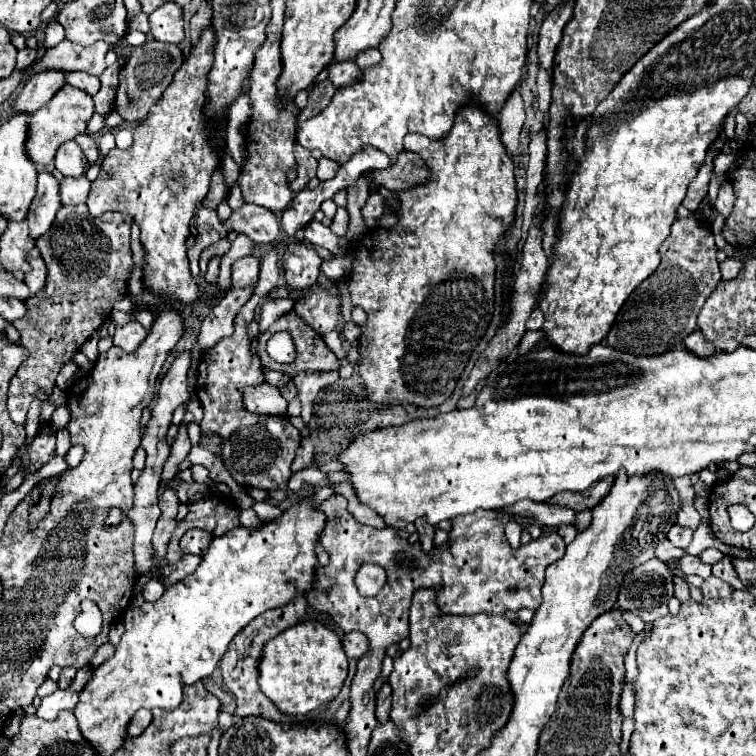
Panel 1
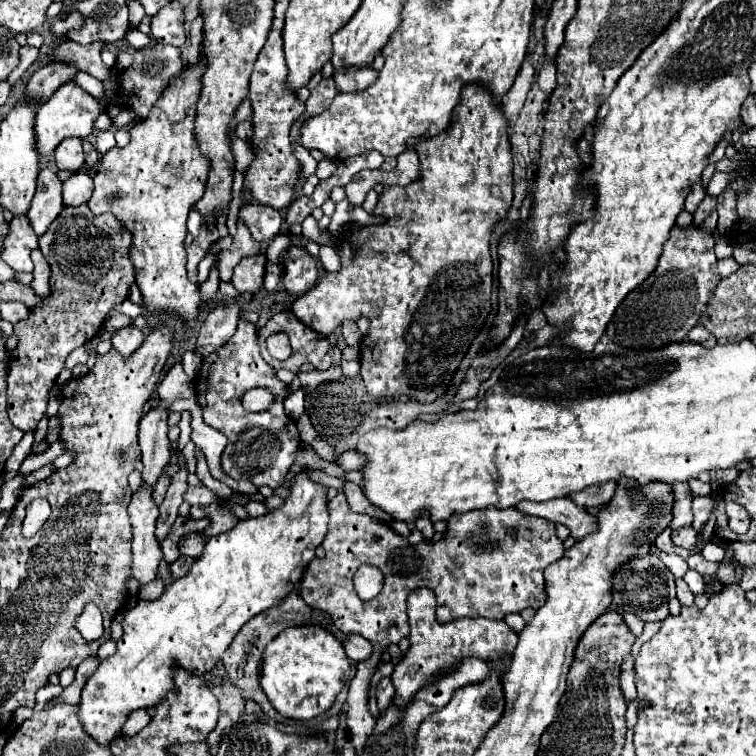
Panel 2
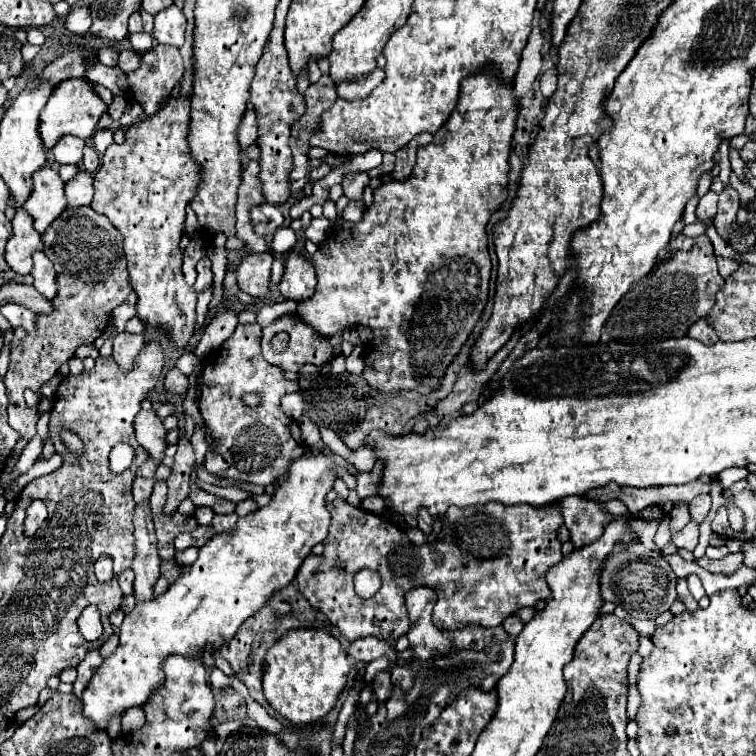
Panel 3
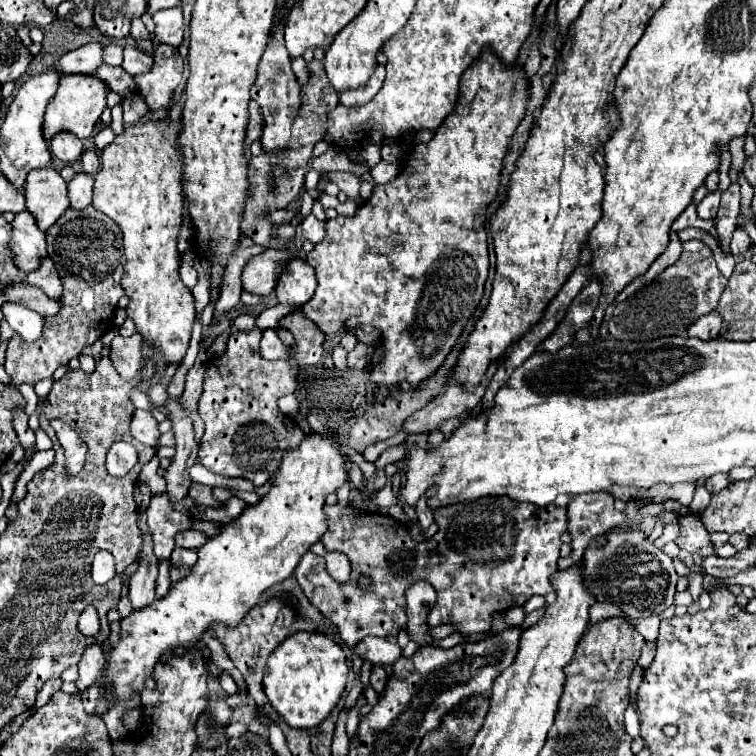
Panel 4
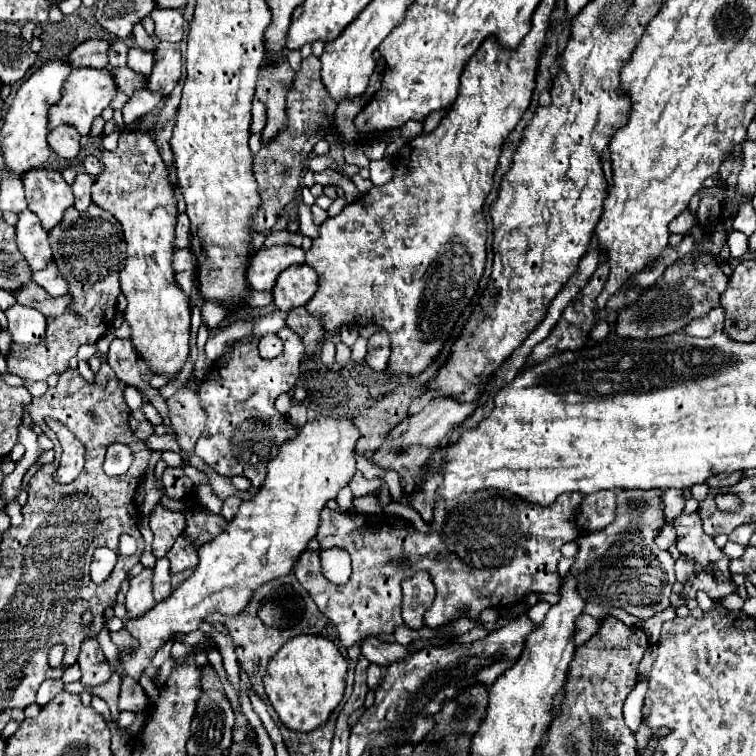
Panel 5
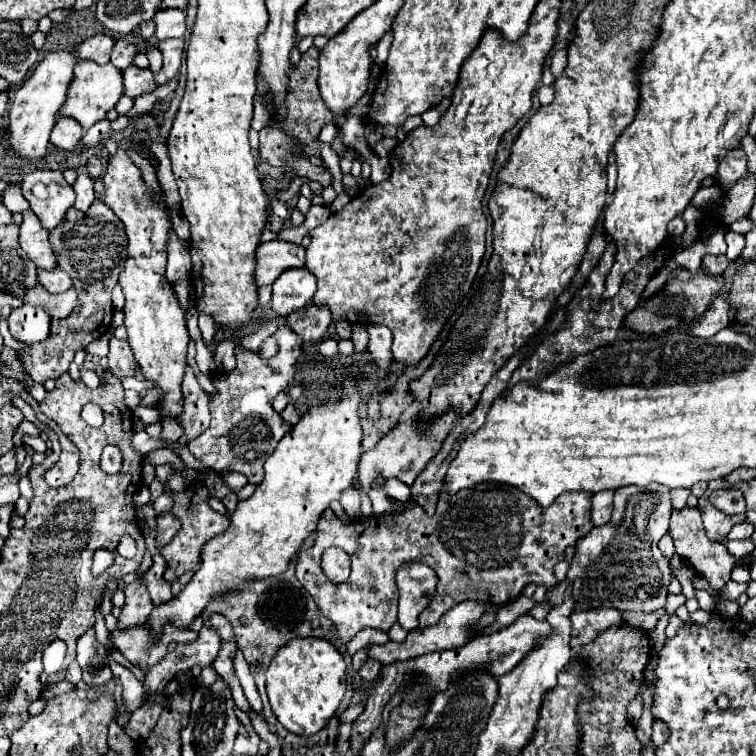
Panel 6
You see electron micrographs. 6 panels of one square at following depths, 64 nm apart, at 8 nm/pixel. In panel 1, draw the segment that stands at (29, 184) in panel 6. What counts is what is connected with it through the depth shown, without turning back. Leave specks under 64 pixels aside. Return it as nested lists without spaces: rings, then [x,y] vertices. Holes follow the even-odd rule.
[[[50,172],[38,174],[38,192],[30,204],[28,212],[28,226],[30,236],[40,238],[54,222],[54,216],[60,208],[60,194],[58,194],[58,180]]]

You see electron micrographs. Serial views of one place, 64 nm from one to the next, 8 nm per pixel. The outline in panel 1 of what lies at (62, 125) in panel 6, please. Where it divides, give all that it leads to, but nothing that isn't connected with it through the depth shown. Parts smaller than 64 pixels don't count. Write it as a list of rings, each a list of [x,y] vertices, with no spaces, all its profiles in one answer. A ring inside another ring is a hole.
[[[70,140],[58,148],[56,158],[54,158],[54,166],[62,172],[62,176],[80,178],[86,172],[88,162],[86,162],[82,148],[74,140]]]

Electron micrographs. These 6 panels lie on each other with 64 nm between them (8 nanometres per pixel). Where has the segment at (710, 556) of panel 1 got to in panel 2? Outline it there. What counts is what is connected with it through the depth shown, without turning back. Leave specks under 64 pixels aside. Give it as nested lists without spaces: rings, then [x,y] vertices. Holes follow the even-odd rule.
[[[708,542],[706,546],[704,546],[704,550],[702,550],[702,556],[708,560],[708,562],[720,562],[722,558],[724,558],[724,548],[722,546],[718,546],[718,544],[712,544],[712,542]]]

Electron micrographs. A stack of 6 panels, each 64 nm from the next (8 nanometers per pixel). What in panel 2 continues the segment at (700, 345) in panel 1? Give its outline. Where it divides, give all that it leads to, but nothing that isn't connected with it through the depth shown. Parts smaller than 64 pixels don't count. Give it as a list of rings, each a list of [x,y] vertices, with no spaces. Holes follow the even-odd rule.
[[[700,326],[692,328],[692,332],[688,334],[688,340],[690,340],[690,342],[696,342],[696,344],[702,344],[704,348],[716,346],[716,338],[714,338],[706,328],[700,328]]]

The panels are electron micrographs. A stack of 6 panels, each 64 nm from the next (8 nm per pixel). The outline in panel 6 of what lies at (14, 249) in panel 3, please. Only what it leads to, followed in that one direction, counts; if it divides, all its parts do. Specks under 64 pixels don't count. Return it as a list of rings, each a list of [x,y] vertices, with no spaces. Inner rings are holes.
[[[32,210],[22,212],[24,222],[20,226],[20,246],[28,258],[42,270],[56,268],[56,256],[48,242],[48,230],[40,224],[38,216]]]

